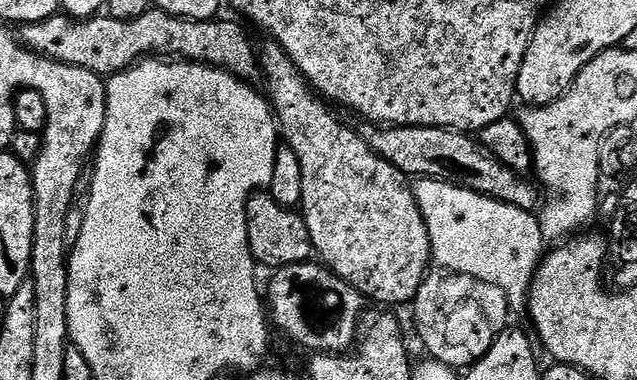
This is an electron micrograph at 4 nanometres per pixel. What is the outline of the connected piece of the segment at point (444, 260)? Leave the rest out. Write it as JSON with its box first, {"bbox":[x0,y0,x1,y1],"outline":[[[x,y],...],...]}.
{"bbox":[415,179,546,310],"outline":[[[420,179],[415,182],[416,205],[428,229],[432,261],[449,274],[472,276],[508,296],[507,304],[523,310],[532,277],[546,252],[539,220],[513,205],[495,201],[451,185],[448,181]]]}

